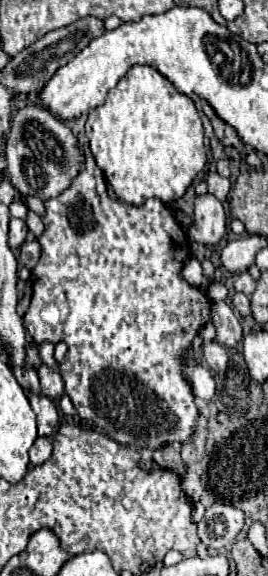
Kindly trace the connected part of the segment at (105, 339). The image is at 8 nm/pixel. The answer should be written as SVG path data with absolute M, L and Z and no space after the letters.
M80 144L80 148L86 154L86 168L78 174L78 178L72 182L72 186L68 190L64 190L58 198L50 198L44 202L46 206L46 216L44 220L44 234L38 238L38 242L42 244L42 256L36 264L36 268L32 270L32 302L28 312L24 314L24 326L28 330L28 334L32 336L34 342L66 342L68 344L68 354L64 358L64 362L60 362L60 374L64 378L66 384L66 394L70 396L78 416L82 420L90 418L98 430L110 438L114 438L120 444L132 446L132 448L150 448L154 450L154 446L162 446L162 442L178 442L184 444L196 424L198 418L198 408L194 404L194 394L190 390L190 384L186 382L186 378L182 376L182 368L180 368L180 360L178 356L182 354L184 348L188 348L192 344L192 338L198 334L198 330L210 322L210 310L212 310L212 302L208 300L208 296L204 294L204 290L190 286L182 276L180 276L180 268L184 264L184 260L188 258L188 240L184 230L178 226L178 222L174 220L172 212L156 198L146 200L142 206L128 206L128 204L120 204L118 200L112 200L106 194L106 186L104 186L104 176L102 170L96 166L94 156L90 154L88 146Z

